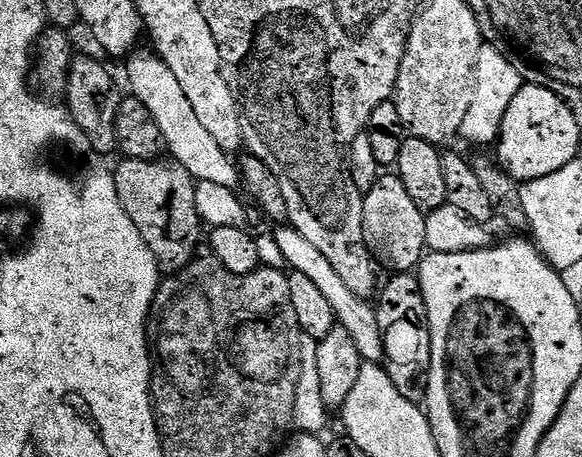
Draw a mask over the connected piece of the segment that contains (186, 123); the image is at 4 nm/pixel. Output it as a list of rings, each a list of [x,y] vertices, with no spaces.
[[[155,52],[139,53],[129,56],[126,61],[128,85],[132,88],[129,90],[131,96],[141,101],[146,111],[150,111],[154,123],[158,123],[158,131],[171,160],[186,167],[196,181],[222,183],[222,187],[236,189],[242,181],[237,162],[222,147],[218,147],[218,143],[214,143],[214,135],[202,127],[198,115],[194,115],[194,107],[190,107],[190,99],[186,99],[186,91],[182,91],[178,79],[174,79],[174,71],[170,71],[170,67],[166,67],[166,63]]]

